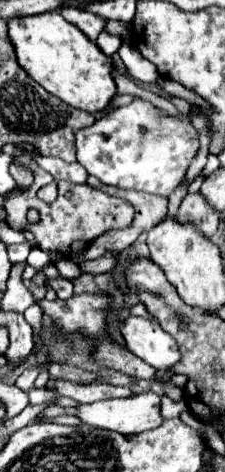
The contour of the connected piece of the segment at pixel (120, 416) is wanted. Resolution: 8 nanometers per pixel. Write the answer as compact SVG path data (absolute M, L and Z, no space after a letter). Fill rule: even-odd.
M152 391L132 395L128 399L108 399L108 401L96 401L92 405L78 405L78 407L58 407L58 405L54 405L54 407L46 409L38 419L56 417L56 415L74 415L82 423L88 423L88 425L100 427L100 429L108 429L108 431L116 431L116 433L122 433L122 435L144 433L144 431L160 427L160 423L162 423L162 419L160 419L160 397Z

